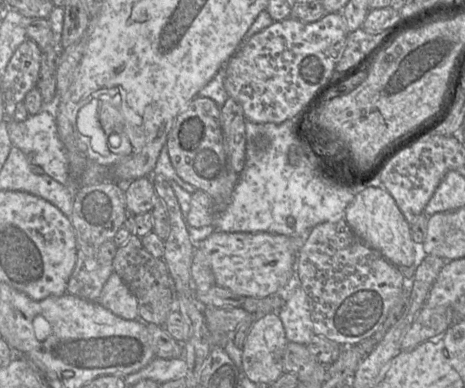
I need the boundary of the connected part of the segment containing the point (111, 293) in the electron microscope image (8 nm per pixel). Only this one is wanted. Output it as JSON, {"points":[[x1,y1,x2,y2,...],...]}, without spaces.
{"points":[[116,272,109,276,103,286,98,303,123,319,133,321,139,317,136,296]]}

